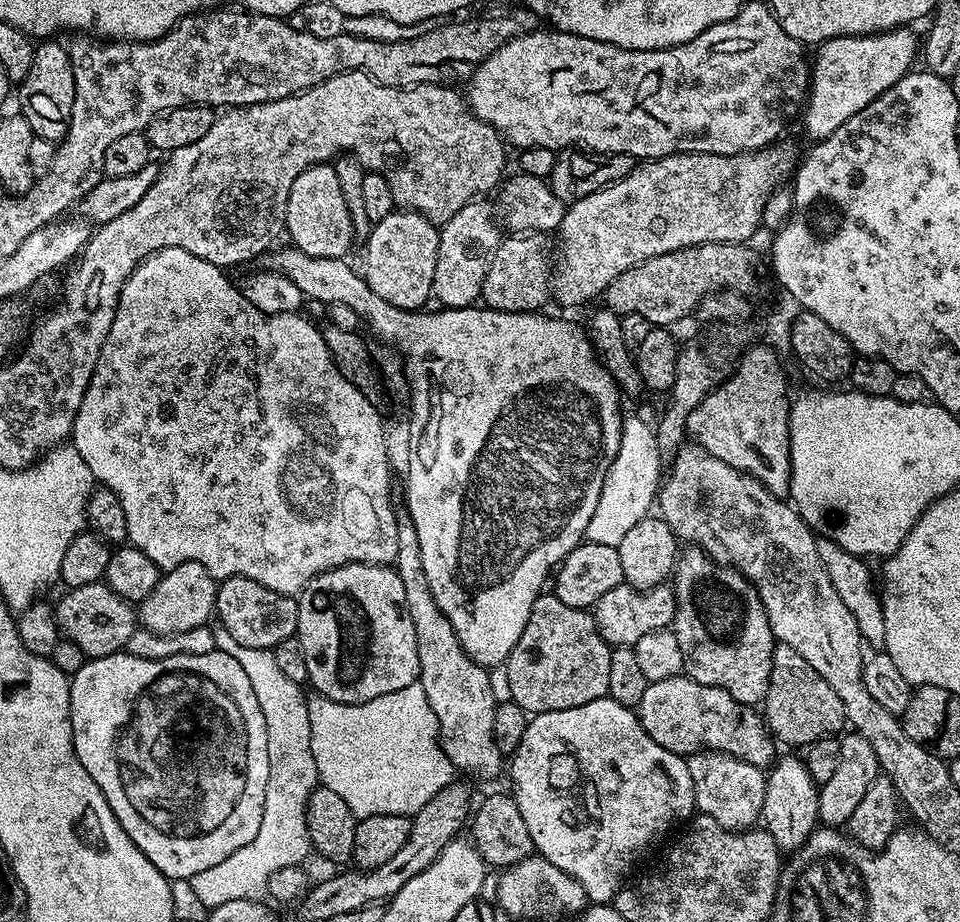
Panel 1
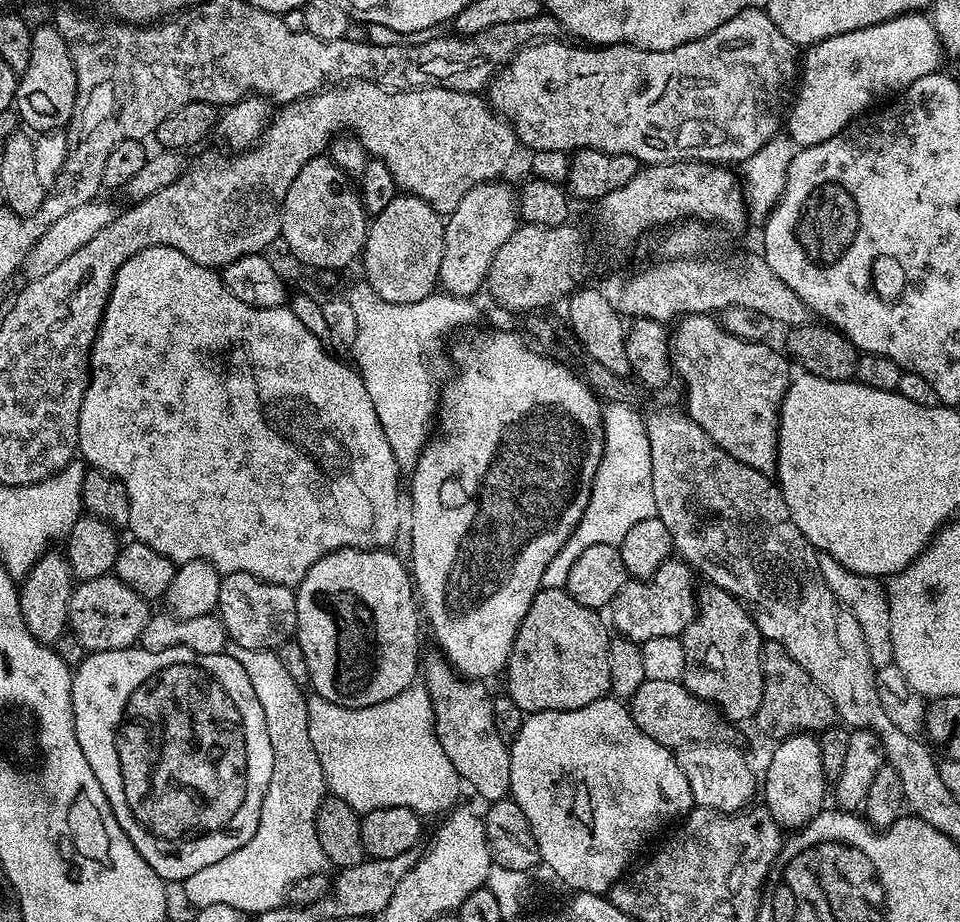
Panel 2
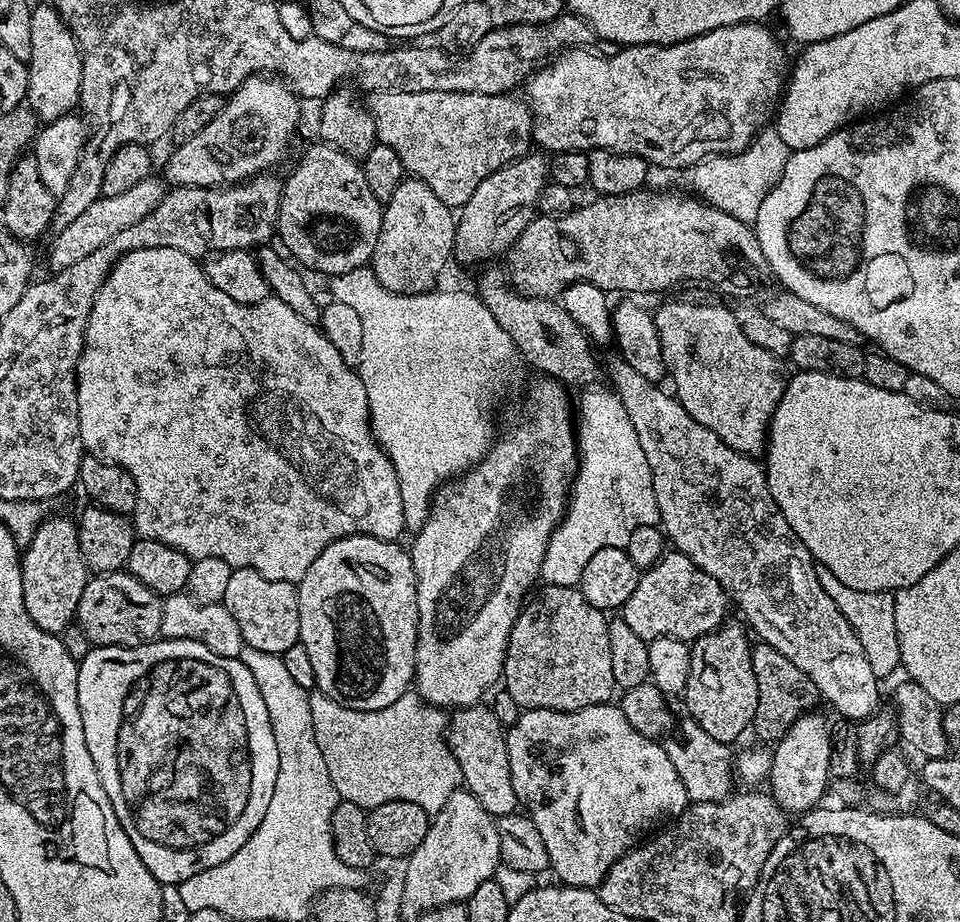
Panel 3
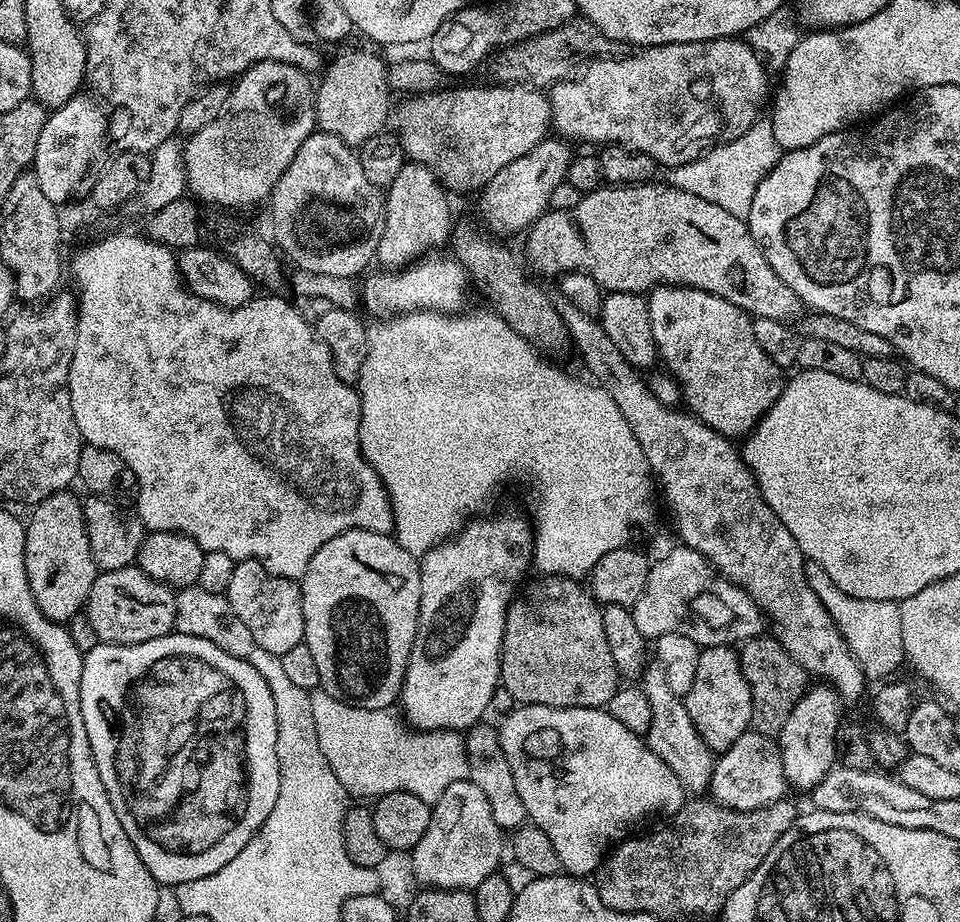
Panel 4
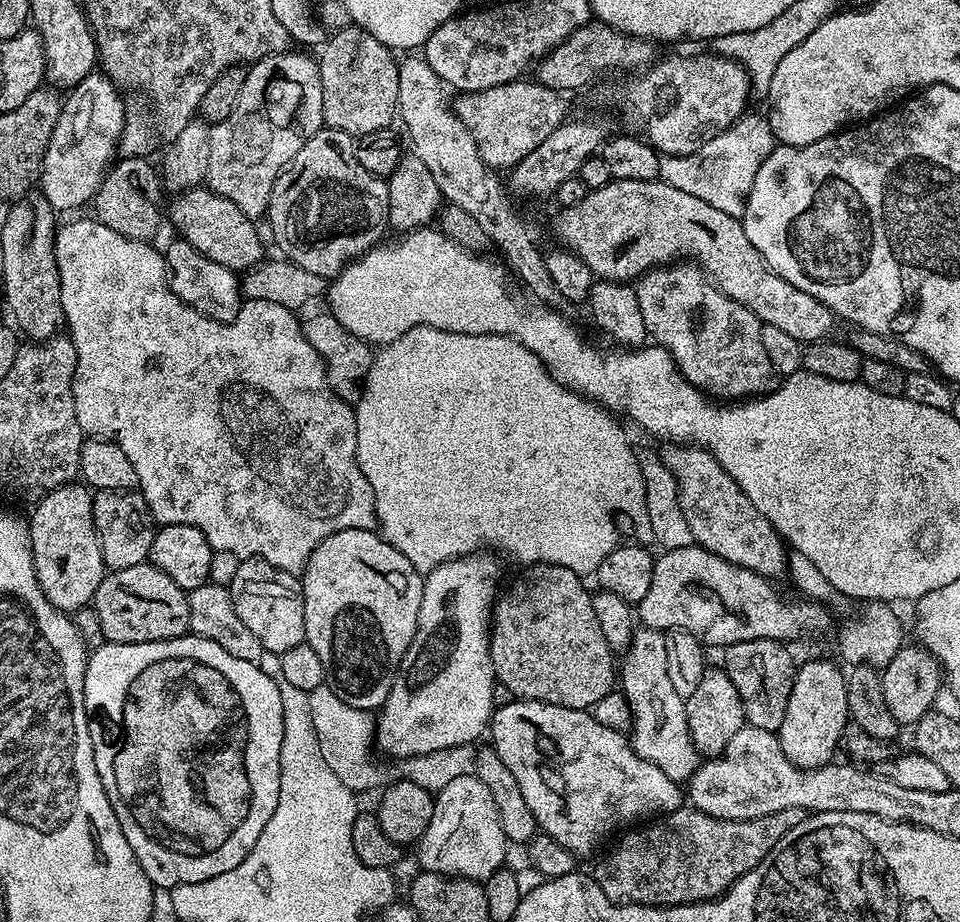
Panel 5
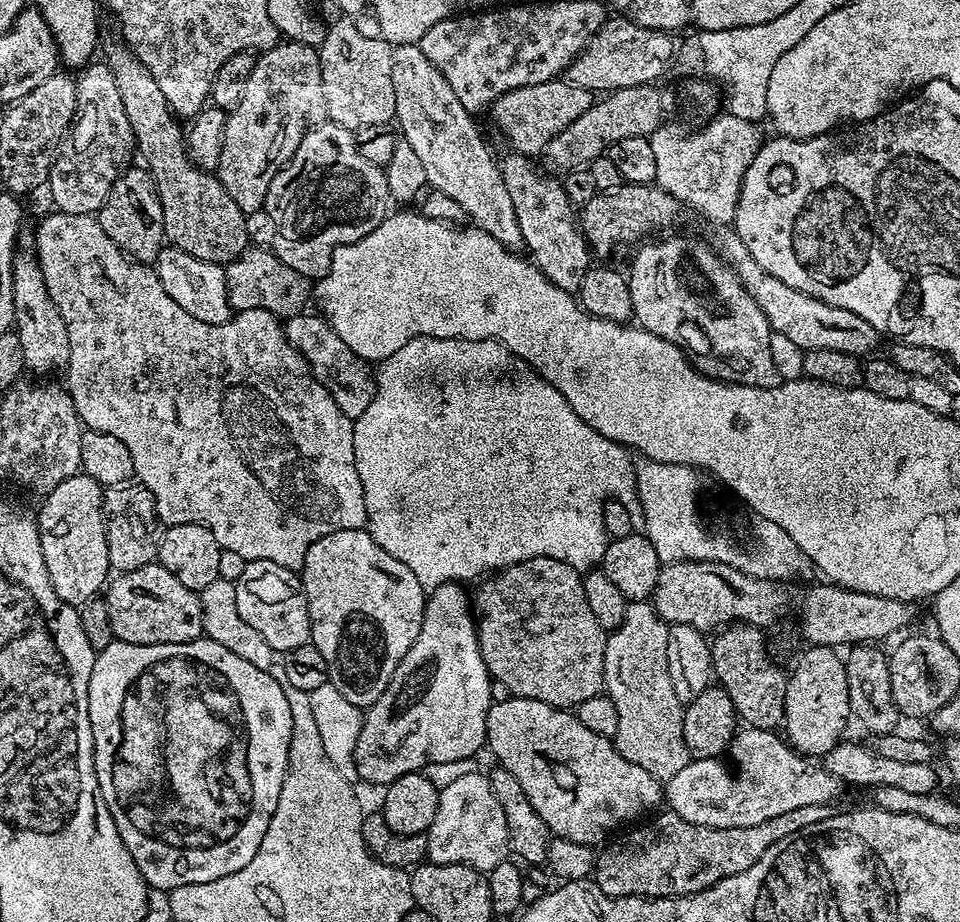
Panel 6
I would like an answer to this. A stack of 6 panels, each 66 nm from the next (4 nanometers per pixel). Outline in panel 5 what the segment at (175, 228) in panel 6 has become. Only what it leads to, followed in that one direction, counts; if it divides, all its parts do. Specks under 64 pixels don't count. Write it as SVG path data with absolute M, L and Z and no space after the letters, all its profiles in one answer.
M206 186L187 188L184 192L171 197L172 205L167 205L166 216L172 219L176 227L175 235L181 240L190 242L198 254L210 258L210 262L218 262L218 266L226 266L234 273L243 274L256 267L265 259L264 244L260 241L257 225L230 198L222 198L222 194L212 192Z

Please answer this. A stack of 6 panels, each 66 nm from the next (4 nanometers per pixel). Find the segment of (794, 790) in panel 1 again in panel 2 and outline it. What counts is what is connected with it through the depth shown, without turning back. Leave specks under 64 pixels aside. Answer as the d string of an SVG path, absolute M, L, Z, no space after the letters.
M801 734L788 736L775 745L772 757L768 760L768 769L762 772L763 807L784 830L805 828L825 807L824 784L826 777L822 770L820 742L815 735Z

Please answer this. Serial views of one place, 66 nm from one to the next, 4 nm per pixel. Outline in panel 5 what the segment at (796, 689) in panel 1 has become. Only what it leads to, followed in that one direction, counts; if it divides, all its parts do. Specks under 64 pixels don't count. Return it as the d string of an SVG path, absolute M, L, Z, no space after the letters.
M754 638L753 640L734 642L723 649L722 670L728 675L730 682L734 682L734 690L738 690L738 698L742 698L745 721L758 730L779 733L782 718L786 718L786 702L790 702L790 690L794 686L798 664L797 661L792 661L791 654L784 648L787 647L779 640Z

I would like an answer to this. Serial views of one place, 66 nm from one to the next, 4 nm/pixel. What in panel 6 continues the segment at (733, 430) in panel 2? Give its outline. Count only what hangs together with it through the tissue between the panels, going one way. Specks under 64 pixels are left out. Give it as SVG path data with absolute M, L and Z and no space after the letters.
M667 236L641 243L635 249L637 252L632 260L632 269L627 269L635 323L650 334L658 334L658 338L678 346L696 371L711 380L722 380L726 384L749 384L755 388L773 388L781 383L778 370L774 370L774 361L770 359L773 330L766 314L758 310L758 302L746 294L740 280L720 259L719 252L709 241L707 244L696 236Z

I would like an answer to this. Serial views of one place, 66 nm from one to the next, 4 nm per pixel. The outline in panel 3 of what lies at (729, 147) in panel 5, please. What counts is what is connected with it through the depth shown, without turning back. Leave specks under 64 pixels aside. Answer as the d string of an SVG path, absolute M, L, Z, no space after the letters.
M774 126L763 128L746 150L734 155L708 157L693 165L688 172L692 190L716 209L730 214L743 224L755 225L762 201L781 180L791 153Z

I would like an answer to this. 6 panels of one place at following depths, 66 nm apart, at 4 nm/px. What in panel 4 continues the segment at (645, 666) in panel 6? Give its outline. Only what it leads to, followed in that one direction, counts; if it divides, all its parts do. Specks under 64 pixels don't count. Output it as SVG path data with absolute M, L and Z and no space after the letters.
M652 666L645 671L642 677L642 687L646 698L650 702L652 721L646 733L646 742L670 770L682 782L682 786L689 793L704 794L709 791L712 783L712 771L717 762L717 757L702 742L698 730L694 730L694 722L690 722L690 714L686 710L683 699L670 690L666 683L666 676L659 666Z

